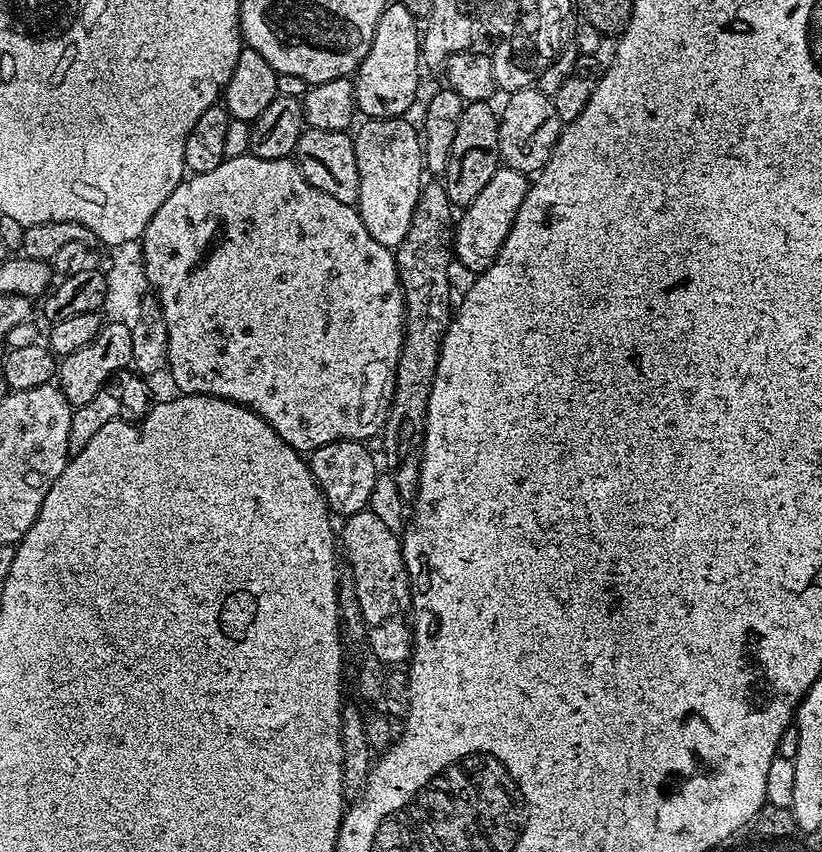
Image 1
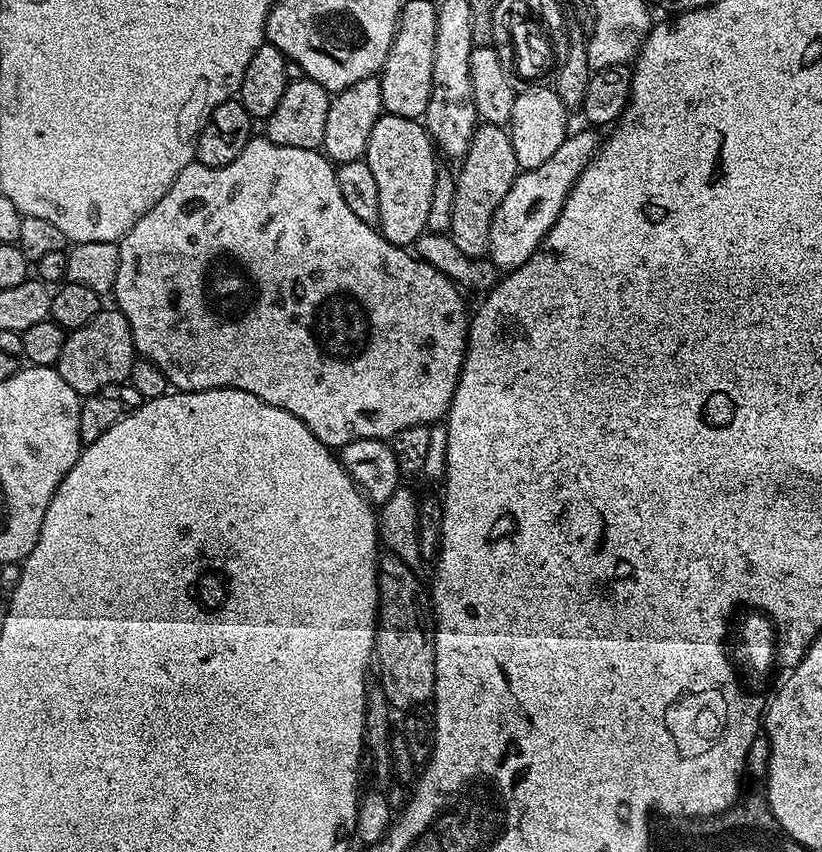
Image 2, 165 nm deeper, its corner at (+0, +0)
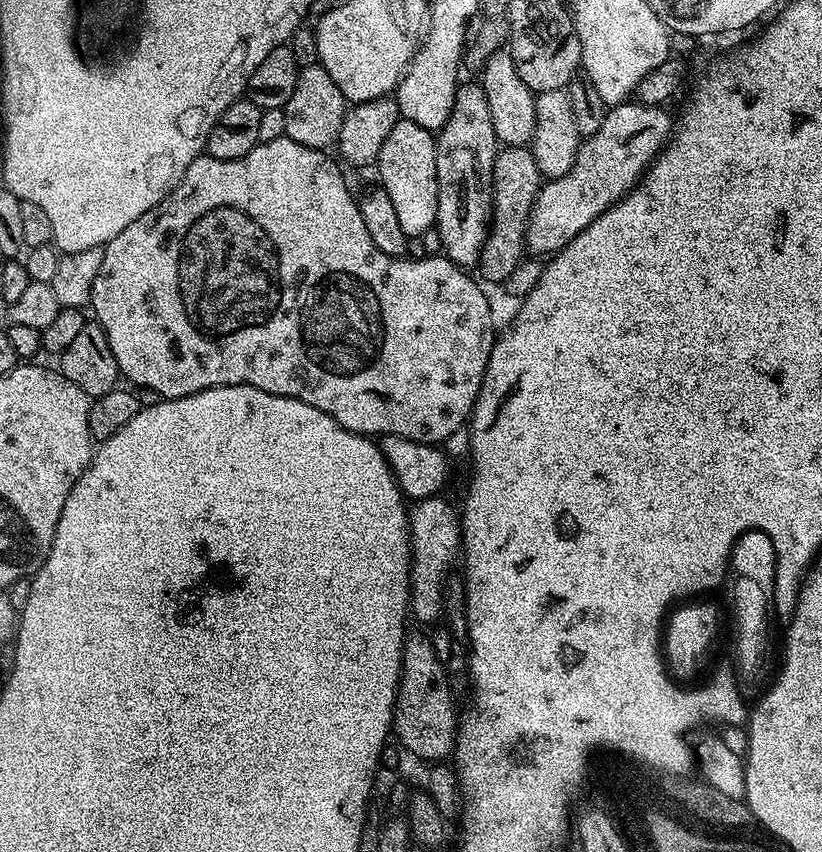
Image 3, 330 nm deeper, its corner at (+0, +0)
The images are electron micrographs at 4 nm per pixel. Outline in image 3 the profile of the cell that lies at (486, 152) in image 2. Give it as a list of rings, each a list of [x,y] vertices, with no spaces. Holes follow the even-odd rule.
[[[504,146],[496,153],[492,171],[492,222],[488,229],[488,241],[484,243],[484,252],[480,255],[478,272],[490,283],[503,285],[521,260],[526,256],[524,231],[528,228],[528,219],[536,196],[540,192],[542,177],[538,162],[528,146]]]

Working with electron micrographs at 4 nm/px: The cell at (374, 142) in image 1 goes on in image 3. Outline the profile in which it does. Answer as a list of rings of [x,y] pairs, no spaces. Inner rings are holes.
[[[401,118],[382,142],[381,152],[377,156],[376,164],[380,168],[379,187],[390,194],[390,202],[394,206],[394,214],[402,230],[410,238],[423,237],[425,232],[433,231],[438,214],[438,170],[436,169],[436,137],[422,126]]]

